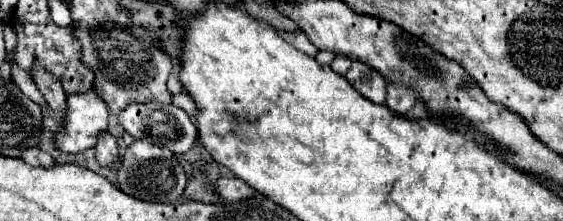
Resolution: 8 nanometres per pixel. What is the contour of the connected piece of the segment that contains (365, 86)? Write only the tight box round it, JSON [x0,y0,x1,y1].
[345,62,387,104]

